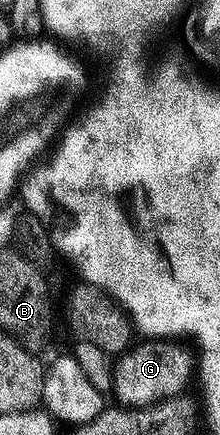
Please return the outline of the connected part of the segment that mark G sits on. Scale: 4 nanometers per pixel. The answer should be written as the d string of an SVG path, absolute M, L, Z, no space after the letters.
M144 339L139 343L133 344L115 358L112 370L114 379L112 380L113 398L117 397L119 404L125 409L145 409L147 405L153 405L159 401L165 401L167 397L178 397L185 392L188 380L194 377L194 359L183 349L183 344L173 343L168 339Z

